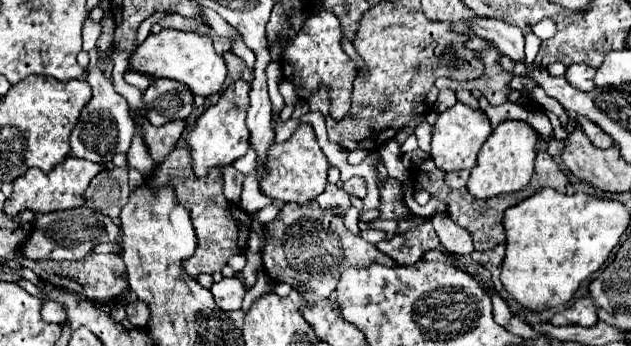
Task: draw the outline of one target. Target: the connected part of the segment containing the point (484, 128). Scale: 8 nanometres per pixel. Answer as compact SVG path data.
M457 102L453 108L441 112L437 116L437 122L433 126L433 142L431 142L431 158L435 160L435 164L445 170L471 170L477 162L477 154L483 146L483 142L489 138L491 134L491 124L485 112L469 108L463 102Z

